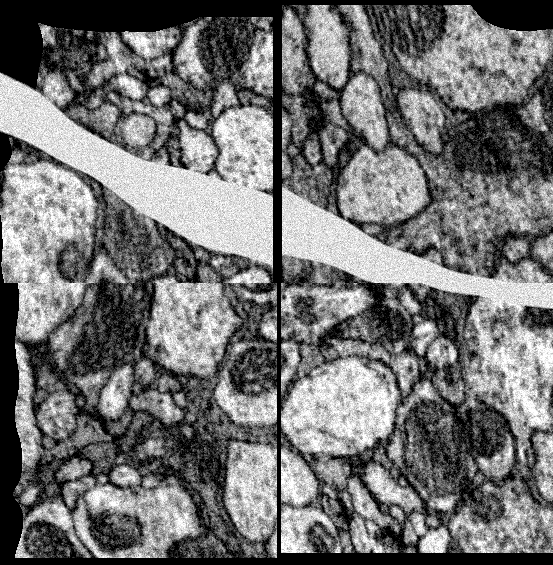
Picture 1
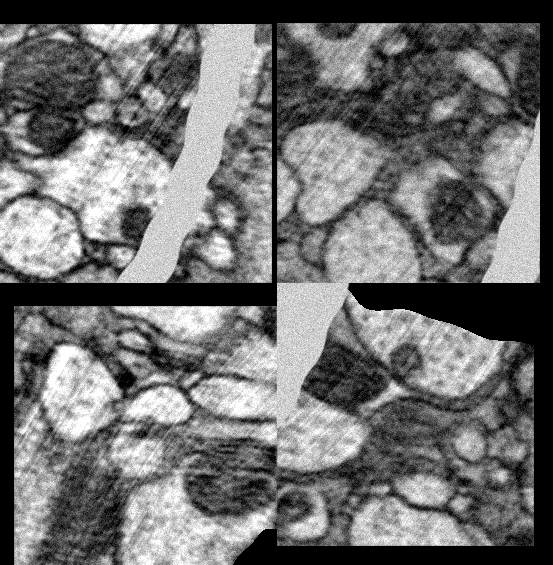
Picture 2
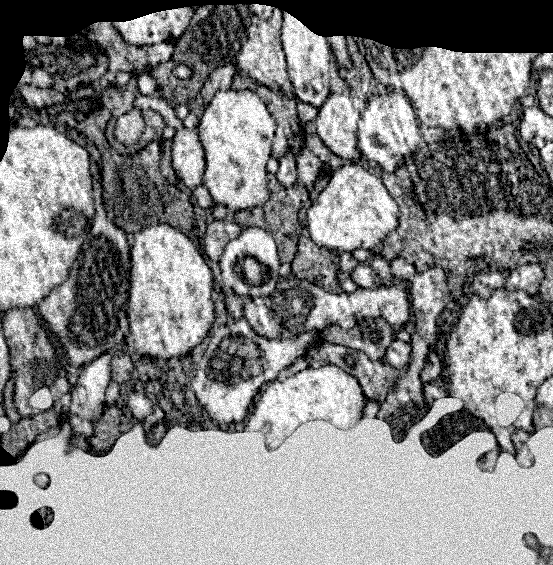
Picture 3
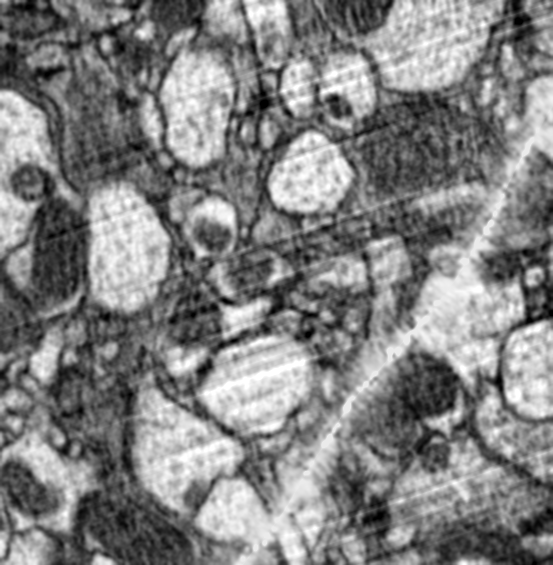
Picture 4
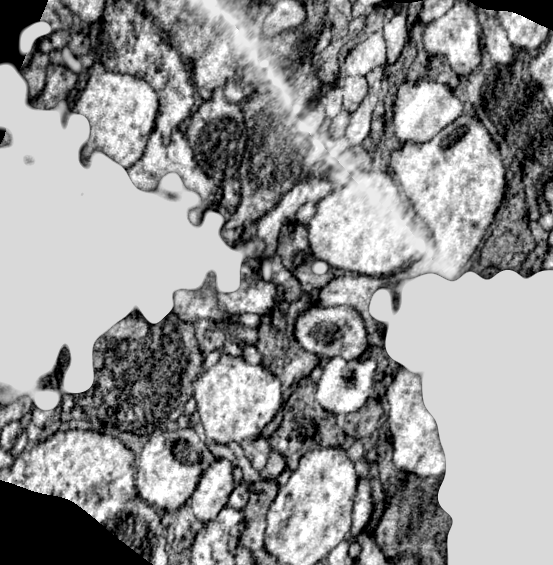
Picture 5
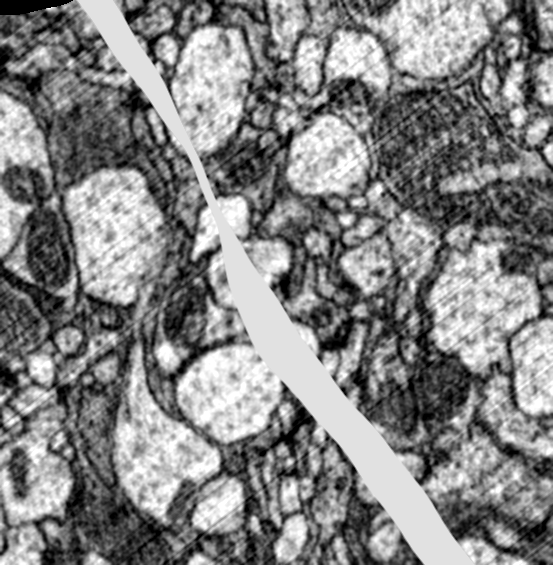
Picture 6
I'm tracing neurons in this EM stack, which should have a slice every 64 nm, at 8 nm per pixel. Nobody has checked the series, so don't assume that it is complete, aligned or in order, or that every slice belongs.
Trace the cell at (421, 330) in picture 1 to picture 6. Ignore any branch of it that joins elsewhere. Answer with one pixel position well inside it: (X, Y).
(362, 311)

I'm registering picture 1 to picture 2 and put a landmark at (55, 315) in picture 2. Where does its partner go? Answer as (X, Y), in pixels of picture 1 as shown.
(300, 271)

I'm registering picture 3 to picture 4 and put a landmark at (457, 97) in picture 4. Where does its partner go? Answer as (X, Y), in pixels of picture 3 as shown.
(497, 130)

